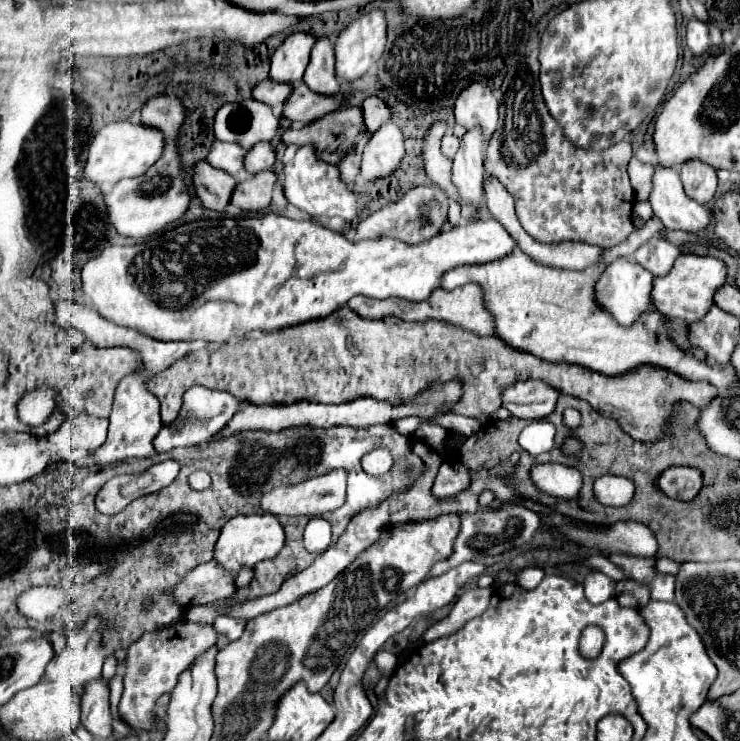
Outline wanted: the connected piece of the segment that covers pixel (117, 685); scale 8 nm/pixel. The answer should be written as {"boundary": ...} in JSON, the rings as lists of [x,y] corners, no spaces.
{"boundary":[[[117,671],[115,677],[111,680],[111,683],[109,684],[109,688],[110,688],[110,707],[112,716],[115,720],[124,724],[118,712],[118,704],[123,692],[123,675],[121,674],[121,672]]]}

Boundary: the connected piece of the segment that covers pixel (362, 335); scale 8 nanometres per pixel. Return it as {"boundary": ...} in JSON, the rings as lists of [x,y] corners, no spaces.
{"boundary":[[[347,305],[333,311],[325,319],[315,319],[313,323],[303,323],[301,327],[285,327],[281,331],[261,333],[257,339],[243,339],[239,343],[223,343],[221,347],[205,347],[183,359],[175,361],[171,367],[159,371],[147,381],[147,389],[159,399],[161,403],[161,419],[163,425],[171,425],[181,411],[183,395],[193,385],[203,385],[217,391],[227,391],[235,395],[235,399],[253,403],[253,405],[291,405],[297,401],[315,401],[315,403],[349,403],[363,397],[371,397],[377,401],[389,401],[393,405],[401,405],[417,397],[419,393],[433,387],[437,381],[459,381],[463,387],[461,399],[453,405],[451,413],[481,417],[493,415],[501,407],[503,387],[513,385],[517,381],[539,379],[547,385],[553,385],[559,393],[573,395],[577,399],[587,401],[605,417],[615,417],[623,431],[633,435],[639,441],[655,441],[661,431],[667,427],[667,419],[675,401],[683,399],[693,403],[695,407],[705,407],[709,399],[713,399],[715,389],[709,381],[689,381],[677,377],[673,371],[665,371],[663,367],[637,367],[625,375],[607,377],[585,367],[567,365],[567,363],[545,363],[535,355],[521,353],[517,349],[507,347],[501,339],[491,337],[477,337],[473,333],[449,327],[445,323],[429,321],[429,323],[405,323],[397,317],[385,317],[379,321],[361,319],[355,311]]]}

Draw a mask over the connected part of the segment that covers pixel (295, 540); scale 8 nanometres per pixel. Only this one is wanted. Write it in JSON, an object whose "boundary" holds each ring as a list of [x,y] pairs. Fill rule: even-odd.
{"boundary":[[[281,517],[281,525],[287,533],[287,543],[283,553],[271,560],[258,563],[254,569],[254,577],[247,587],[236,589],[231,597],[244,601],[249,597],[261,597],[275,593],[277,587],[297,571],[309,567],[317,553],[309,553],[303,545],[303,529],[309,523],[307,517]]]}

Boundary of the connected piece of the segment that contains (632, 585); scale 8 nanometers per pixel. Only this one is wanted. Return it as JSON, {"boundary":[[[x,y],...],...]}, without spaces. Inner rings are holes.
{"boundary":[[[621,579],[615,583],[615,599],[621,607],[643,607],[649,603],[651,589],[647,583],[635,579]]]}

